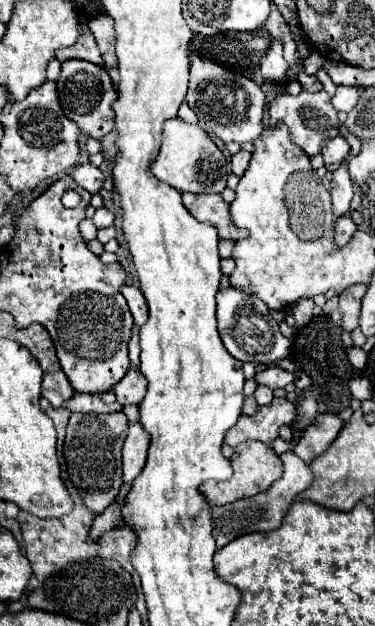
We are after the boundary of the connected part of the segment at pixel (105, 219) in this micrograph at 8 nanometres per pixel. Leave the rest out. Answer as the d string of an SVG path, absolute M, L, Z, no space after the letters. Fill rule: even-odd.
M100 207L100 209L96 209L92 221L94 221L96 229L104 229L104 227L114 223L114 213L110 209L106 209L106 207Z

